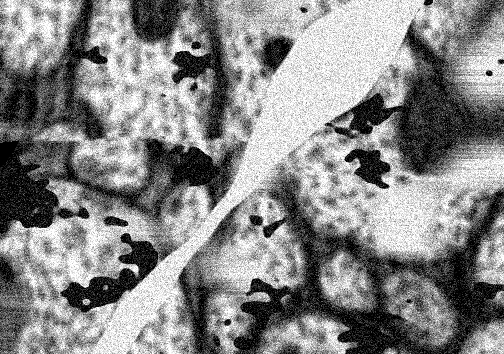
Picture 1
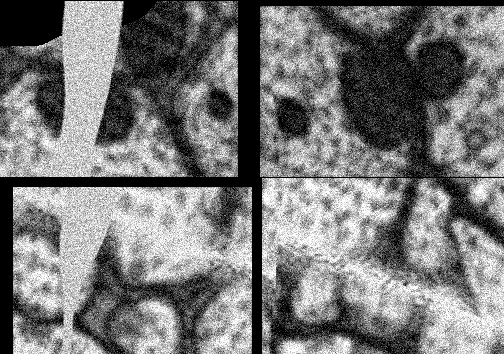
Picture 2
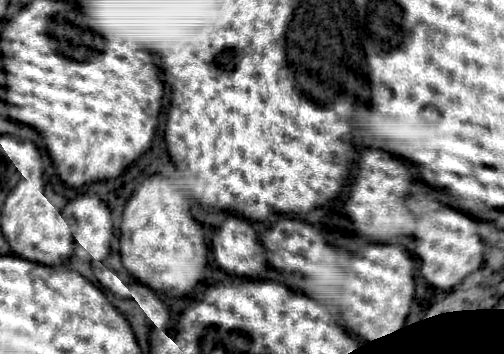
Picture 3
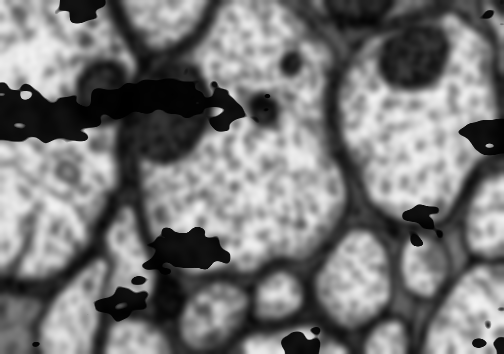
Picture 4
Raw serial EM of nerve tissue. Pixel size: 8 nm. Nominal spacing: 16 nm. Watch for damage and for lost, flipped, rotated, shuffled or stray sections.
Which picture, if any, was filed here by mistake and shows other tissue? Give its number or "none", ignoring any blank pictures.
none

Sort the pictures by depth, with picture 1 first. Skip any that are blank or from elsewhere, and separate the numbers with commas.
1, 3, 4, 2

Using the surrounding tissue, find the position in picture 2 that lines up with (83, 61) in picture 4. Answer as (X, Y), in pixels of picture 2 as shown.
(461, 40)

